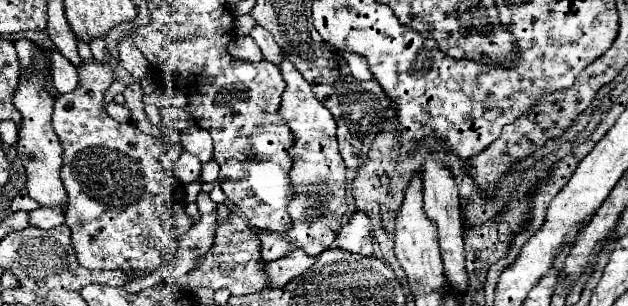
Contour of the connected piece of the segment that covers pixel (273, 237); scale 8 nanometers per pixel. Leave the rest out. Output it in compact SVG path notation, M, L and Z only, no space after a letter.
M260 233L260 241L262 241L264 261L282 259L292 249L290 239L286 235L280 235L280 233Z

